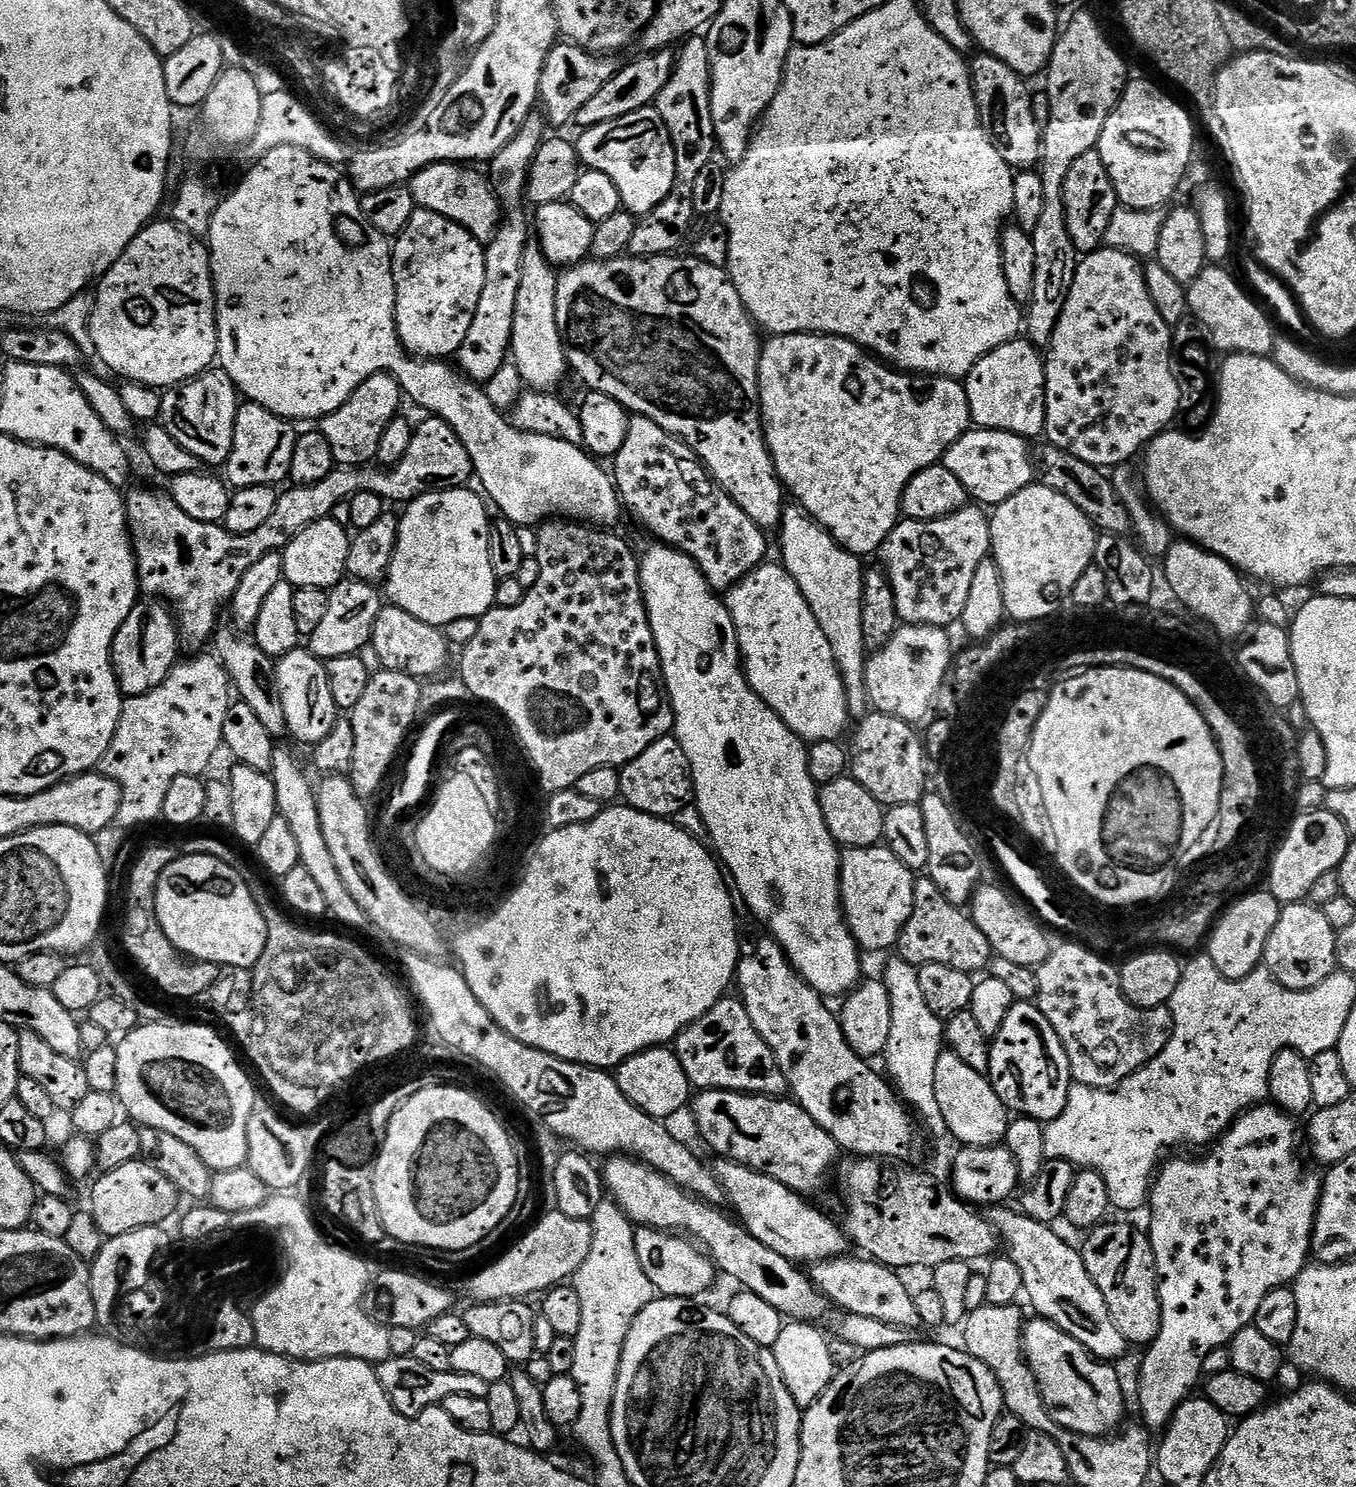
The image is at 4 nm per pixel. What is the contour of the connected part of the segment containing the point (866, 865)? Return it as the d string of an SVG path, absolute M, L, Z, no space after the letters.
M886 846L849 848L843 853L840 861L840 900L844 903L844 919L857 945L865 953L884 952L899 945L902 930L906 922L910 922L910 914L914 910L916 881L917 877L912 871Z

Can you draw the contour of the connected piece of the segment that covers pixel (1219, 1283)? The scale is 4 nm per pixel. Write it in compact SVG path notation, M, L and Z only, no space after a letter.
M1265 1102L1256 1105L1254 1108L1248 1109L1244 1115L1239 1116L1231 1126L1228 1127L1227 1132L1220 1137L1219 1140L1215 1141L1207 1149L1208 1152L1205 1156L1176 1156L1173 1155L1171 1158L1165 1159L1161 1163L1153 1181L1150 1189L1150 1195L1146 1201L1147 1207L1150 1209L1152 1207L1152 1225L1146 1228L1148 1233L1148 1238L1152 1242L1152 1249L1154 1250L1154 1258L1156 1259L1156 1279L1160 1281L1160 1305L1162 1306L1162 1326L1158 1330L1158 1338L1154 1338L1151 1344L1147 1345L1146 1351L1148 1352L1144 1356L1144 1361L1140 1364L1140 1416L1142 1419L1143 1427L1151 1430L1153 1433L1160 1434L1167 1429L1168 1423L1172 1420L1172 1415L1180 1409L1180 1405L1184 1403L1185 1400L1189 1399L1193 1395L1192 1392L1201 1383L1202 1377L1204 1376L1204 1363L1206 1362L1206 1357L1210 1355L1213 1350L1218 1350L1219 1348L1231 1345L1232 1339L1235 1338L1238 1333L1240 1333L1243 1328L1249 1327L1255 1321L1256 1315L1258 1314L1258 1306L1262 1306L1262 1298L1266 1298L1266 1294L1270 1294L1270 1290L1275 1288L1282 1288L1291 1285L1295 1281L1296 1276L1302 1269L1309 1263L1310 1253L1312 1251L1312 1231L1316 1225L1316 1211L1320 1205L1320 1190L1322 1187L1321 1177L1318 1176L1308 1176L1304 1177L1304 1160L1300 1157L1300 1140L1302 1144L1302 1136L1296 1133L1296 1124L1289 1113L1283 1112L1281 1108L1276 1107L1275 1104L1271 1102Z

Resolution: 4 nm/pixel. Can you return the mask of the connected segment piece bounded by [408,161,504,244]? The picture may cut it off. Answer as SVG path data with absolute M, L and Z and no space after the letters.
M453 161L434 163L412 177L408 187L417 207L458 222L477 241L487 244L496 235L504 212L491 183L468 168L471 167Z

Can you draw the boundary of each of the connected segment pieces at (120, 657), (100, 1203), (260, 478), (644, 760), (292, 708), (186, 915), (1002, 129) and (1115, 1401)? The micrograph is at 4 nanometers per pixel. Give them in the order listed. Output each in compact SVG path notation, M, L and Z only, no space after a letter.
M164 602L137 603L130 618L122 622L112 647L112 665L120 683L120 691L129 697L154 690L176 667L176 655L179 652L182 652L180 630L171 607Z
M143 1158L134 1162L126 1162L126 1166L118 1166L118 1170L110 1170L99 1178L101 1180L92 1188L90 1211L94 1222L98 1222L98 1230L102 1230L105 1238L121 1236L130 1230L138 1230L139 1228L155 1228L163 1225L165 1223L163 1220L177 1215L176 1203L181 1203L182 1200L180 1192L174 1186L174 1182L170 1182L170 1178L166 1178L166 1174L162 1174L162 1170L156 1168L155 1163Z
M252 401L241 403L235 416L234 446L224 465L227 483L233 489L238 489L260 485L271 487L284 482L289 474L297 438L297 427L291 421L281 419Z
M675 735L663 736L620 769L620 800L629 808L661 818L674 818L678 810L693 803L692 768Z
M301 646L276 660L276 677L278 694L282 694L282 710L286 710L288 736L308 746L322 742L322 738L334 730L338 719L334 694L330 694L327 663L319 660L307 647Z
M180 854L176 860L162 871L157 884L156 913L158 922L164 931L163 939L174 942L179 952L193 956L196 960L205 960L219 964L225 969L253 969L266 950L268 932L266 919L250 894L250 886L243 880L240 868L232 868L217 857L197 854Z
M987 54L971 57L972 89L978 102L978 114L988 136L994 142L994 150L1013 170L1032 170L1040 162L1042 126L1035 121L1031 109L1033 89L1027 88L1025 77L1019 76L1006 62Z
M1039 1318L1029 1319L1024 1325L1024 1356L1040 1387L1040 1397L1058 1426L1101 1438L1121 1427L1124 1388L1111 1363L1097 1360L1082 1342L1070 1338L1057 1324Z

